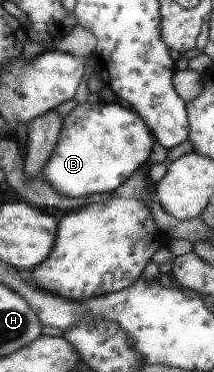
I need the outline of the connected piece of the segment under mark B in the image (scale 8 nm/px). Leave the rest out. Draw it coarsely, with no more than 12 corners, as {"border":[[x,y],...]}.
{"border":[[119,102],[79,103],[45,180],[69,198],[114,191],[151,156]]}

